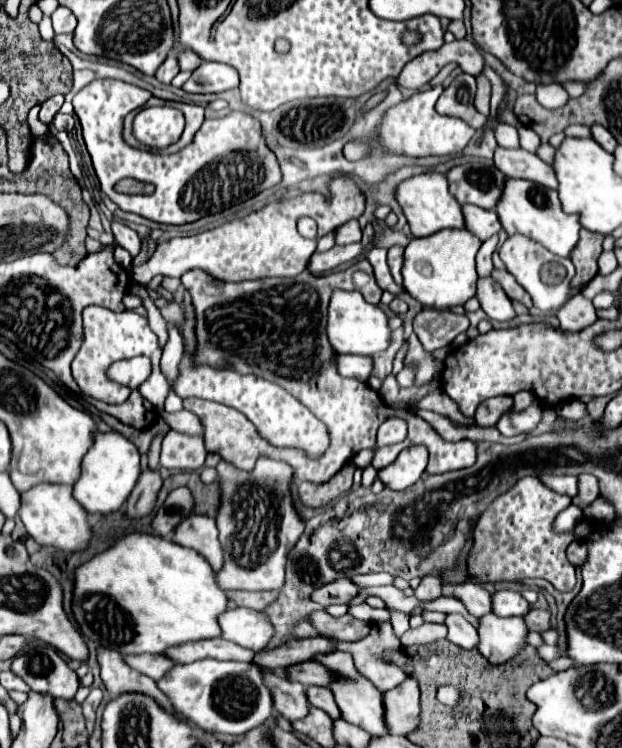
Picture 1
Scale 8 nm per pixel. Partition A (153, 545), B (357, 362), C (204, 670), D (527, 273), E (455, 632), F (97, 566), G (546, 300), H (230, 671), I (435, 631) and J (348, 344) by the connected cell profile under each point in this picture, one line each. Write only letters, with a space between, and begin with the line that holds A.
A F
B
C H
D G
E
I
J

